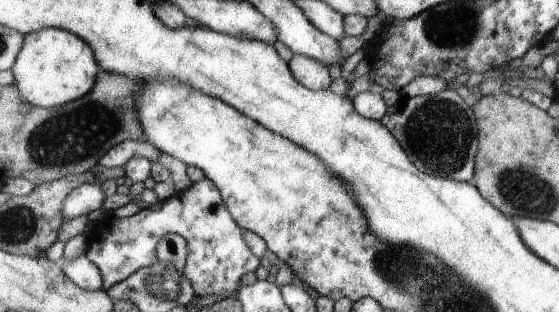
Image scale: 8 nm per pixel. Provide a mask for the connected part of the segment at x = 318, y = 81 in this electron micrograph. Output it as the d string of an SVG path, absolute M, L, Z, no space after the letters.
M294 54L289 64L293 76L306 88L328 90L332 78L324 62L305 55Z

